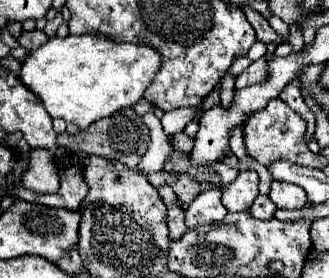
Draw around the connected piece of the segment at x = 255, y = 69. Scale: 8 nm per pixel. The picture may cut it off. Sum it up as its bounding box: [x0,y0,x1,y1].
[234,54,272,90]

